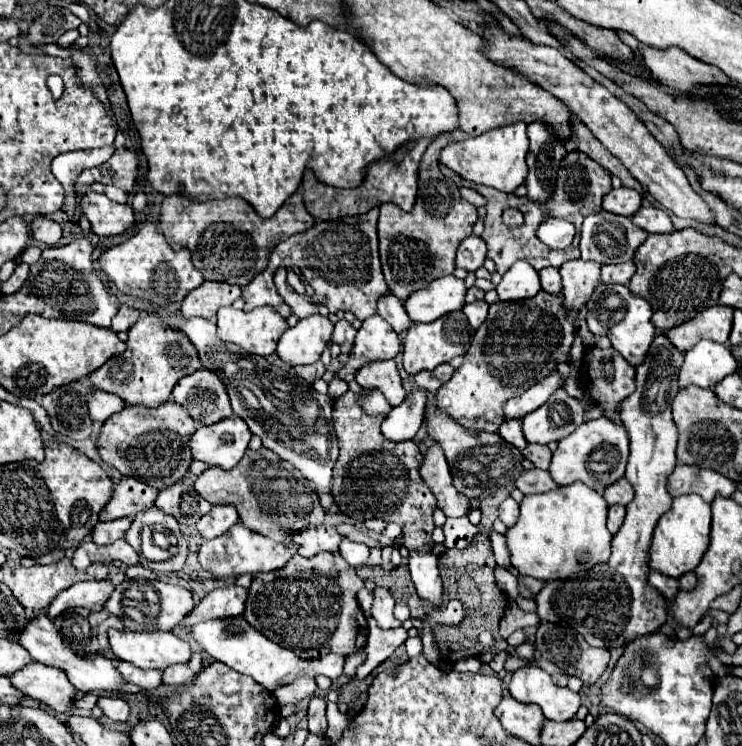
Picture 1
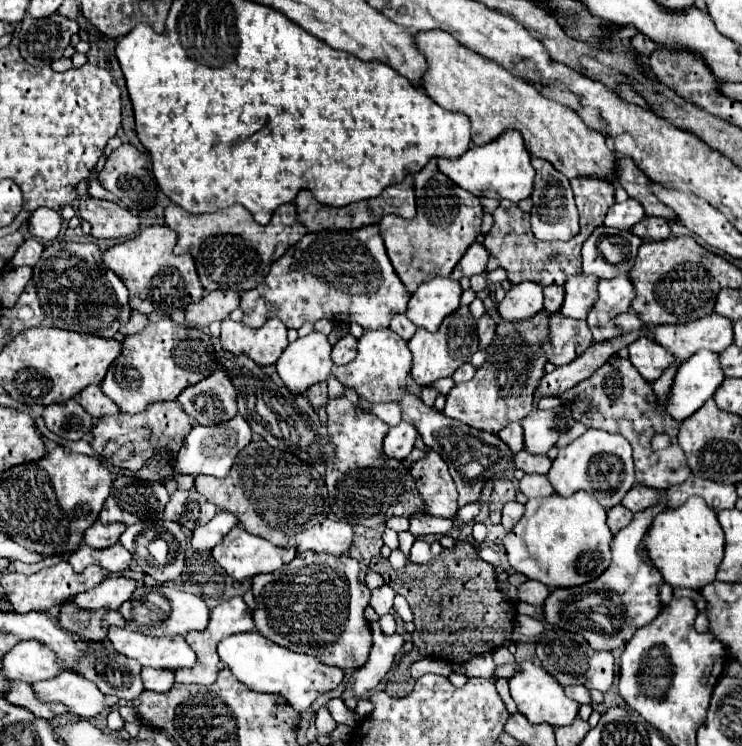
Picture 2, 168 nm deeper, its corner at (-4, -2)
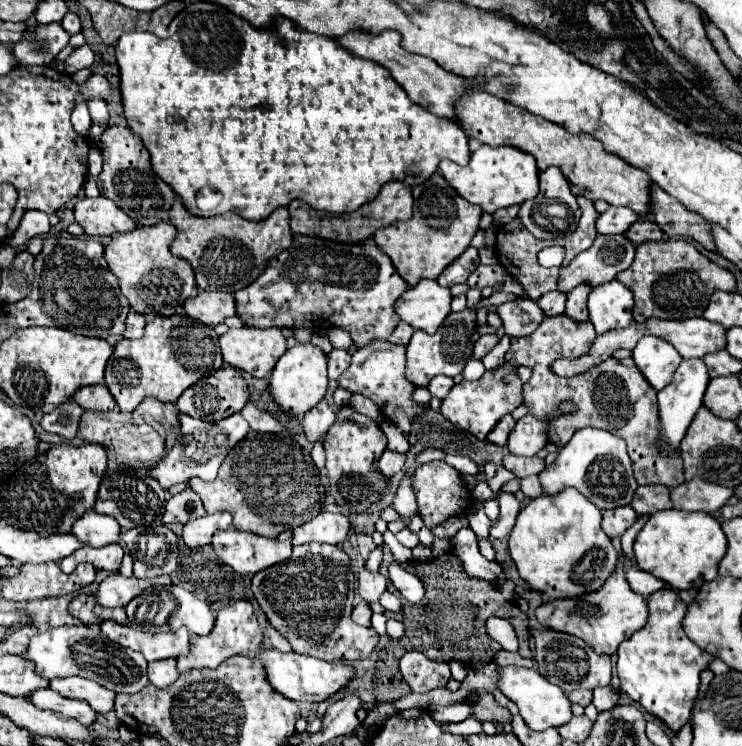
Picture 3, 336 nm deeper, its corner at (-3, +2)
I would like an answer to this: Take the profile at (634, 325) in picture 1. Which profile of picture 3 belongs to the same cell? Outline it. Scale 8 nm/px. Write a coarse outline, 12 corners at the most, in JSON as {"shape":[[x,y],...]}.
{"shape":[[644,336],[632,358],[654,390],[682,360],[672,344]]}

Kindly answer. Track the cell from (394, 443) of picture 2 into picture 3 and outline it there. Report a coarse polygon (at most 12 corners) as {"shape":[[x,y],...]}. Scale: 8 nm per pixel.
{"shape":[[386,448],[378,460],[380,472],[390,478],[402,470],[406,454]]}

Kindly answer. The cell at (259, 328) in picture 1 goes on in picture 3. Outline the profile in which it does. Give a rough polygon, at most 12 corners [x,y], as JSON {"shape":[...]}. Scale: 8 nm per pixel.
{"shape":[[230,328],[220,336],[228,366],[256,378],[286,352],[280,328]]}

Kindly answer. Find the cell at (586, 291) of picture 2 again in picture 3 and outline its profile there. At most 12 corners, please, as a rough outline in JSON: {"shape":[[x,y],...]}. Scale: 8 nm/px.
{"shape":[[578,284],[568,292],[566,314],[572,320],[588,320],[590,286]]}

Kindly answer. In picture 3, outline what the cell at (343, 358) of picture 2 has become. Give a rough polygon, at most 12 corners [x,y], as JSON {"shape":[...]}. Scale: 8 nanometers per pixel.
{"shape":[[350,352],[328,354],[328,376],[338,378],[350,364]]}

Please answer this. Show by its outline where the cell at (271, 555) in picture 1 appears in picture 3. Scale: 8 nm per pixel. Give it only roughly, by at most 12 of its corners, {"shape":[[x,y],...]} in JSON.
{"shape":[[236,528],[212,538],[216,556],[238,574],[290,558],[290,540]]}

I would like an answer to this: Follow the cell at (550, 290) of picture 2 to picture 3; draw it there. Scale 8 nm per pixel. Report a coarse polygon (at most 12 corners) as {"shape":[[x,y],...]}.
{"shape":[[546,292],[538,300],[546,316],[564,312],[566,294]]}

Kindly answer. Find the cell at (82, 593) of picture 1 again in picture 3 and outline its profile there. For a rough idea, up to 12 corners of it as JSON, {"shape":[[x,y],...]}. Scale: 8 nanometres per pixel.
{"shape":[[110,574],[98,586],[96,602],[126,606],[150,586],[170,578],[124,578]]}

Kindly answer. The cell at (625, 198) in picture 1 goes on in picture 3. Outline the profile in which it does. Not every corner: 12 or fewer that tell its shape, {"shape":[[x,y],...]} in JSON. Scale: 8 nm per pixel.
{"shape":[[610,206],[596,220],[598,234],[622,234],[638,214]]}

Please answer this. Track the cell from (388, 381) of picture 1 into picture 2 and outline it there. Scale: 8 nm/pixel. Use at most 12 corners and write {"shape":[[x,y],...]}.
{"shape":[[401,396],[403,420],[439,452],[459,506],[491,478],[513,480],[499,436]]}

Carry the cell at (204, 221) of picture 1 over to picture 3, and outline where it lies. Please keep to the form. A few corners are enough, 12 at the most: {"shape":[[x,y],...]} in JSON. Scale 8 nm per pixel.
{"shape":[[180,200],[170,252],[202,290],[252,284],[292,244],[288,208],[252,222]]}

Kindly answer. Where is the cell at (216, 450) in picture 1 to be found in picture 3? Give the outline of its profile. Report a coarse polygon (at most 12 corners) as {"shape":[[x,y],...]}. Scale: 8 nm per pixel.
{"shape":[[240,412],[206,422],[180,414],[176,446],[152,470],[162,488],[214,480],[248,434]]}

